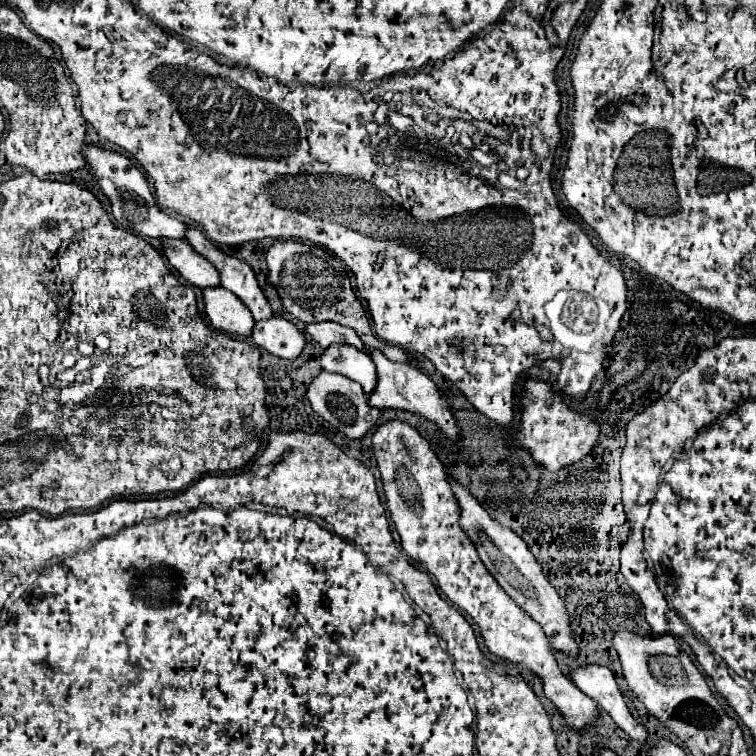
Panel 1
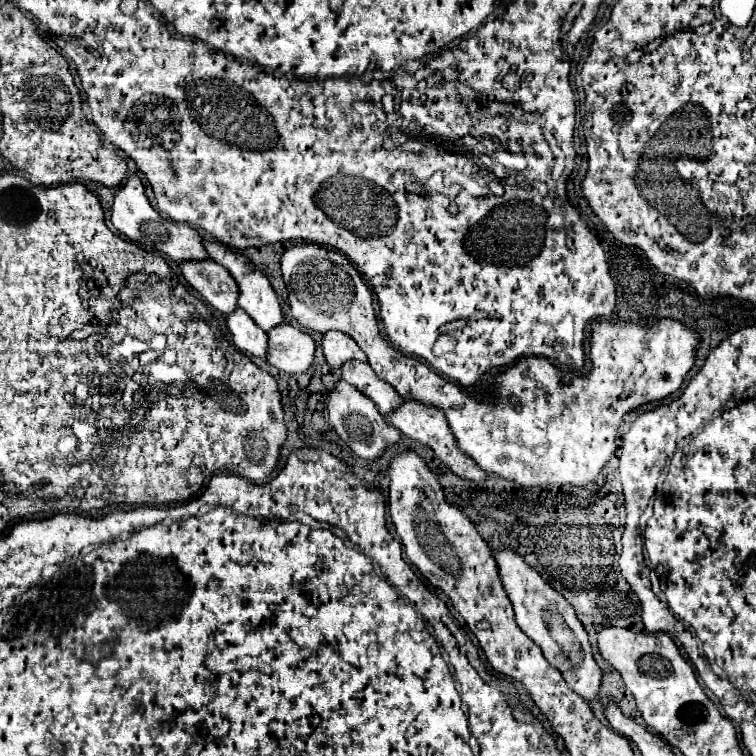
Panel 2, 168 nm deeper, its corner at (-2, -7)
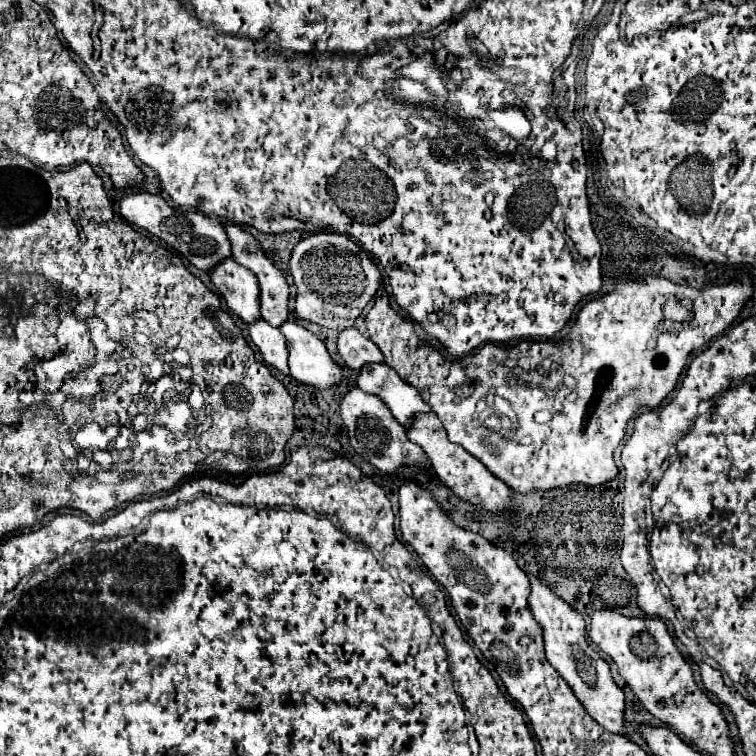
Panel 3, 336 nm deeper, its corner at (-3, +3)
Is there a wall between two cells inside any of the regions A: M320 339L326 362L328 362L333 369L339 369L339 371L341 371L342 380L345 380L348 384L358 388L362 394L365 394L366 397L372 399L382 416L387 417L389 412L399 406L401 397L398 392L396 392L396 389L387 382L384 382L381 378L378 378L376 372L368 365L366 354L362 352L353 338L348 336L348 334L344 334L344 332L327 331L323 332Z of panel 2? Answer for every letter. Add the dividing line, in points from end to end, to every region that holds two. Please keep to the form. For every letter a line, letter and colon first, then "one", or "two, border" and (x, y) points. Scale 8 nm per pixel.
A: two, border (366, 363), (358, 359), (350, 359), (339, 369)

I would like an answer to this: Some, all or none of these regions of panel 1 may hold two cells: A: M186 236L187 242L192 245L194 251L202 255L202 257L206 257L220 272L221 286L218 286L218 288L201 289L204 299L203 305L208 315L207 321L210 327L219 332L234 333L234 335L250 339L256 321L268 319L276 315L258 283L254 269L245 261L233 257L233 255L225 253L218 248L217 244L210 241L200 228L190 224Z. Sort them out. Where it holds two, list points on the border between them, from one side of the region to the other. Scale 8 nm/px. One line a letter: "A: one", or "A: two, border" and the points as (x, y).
A: two, border (221, 286), (232, 292), (256, 320)

